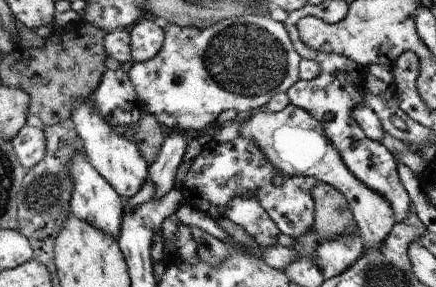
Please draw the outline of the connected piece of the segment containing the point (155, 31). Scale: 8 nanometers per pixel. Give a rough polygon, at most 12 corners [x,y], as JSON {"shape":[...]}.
{"shape":[[142,16],[128,31],[132,63],[153,59],[165,29]]}

